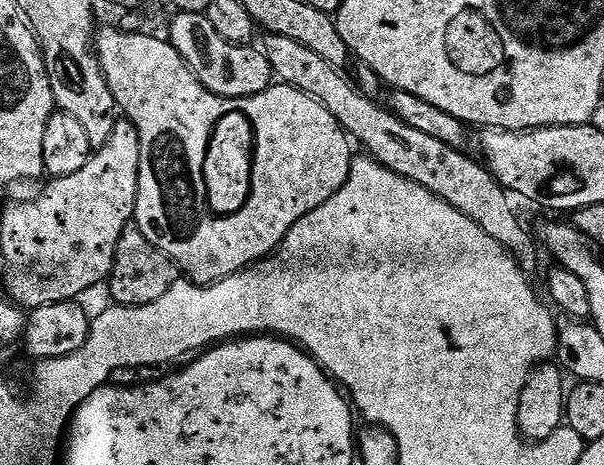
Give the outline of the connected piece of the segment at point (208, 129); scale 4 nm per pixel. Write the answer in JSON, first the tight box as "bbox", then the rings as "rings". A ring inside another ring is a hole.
{"bbox":[96,27,352,285],"rings":[[[120,27],[99,28],[96,33],[96,52],[102,74],[106,76],[106,82],[116,99],[121,116],[132,122],[140,139],[138,198],[134,204],[133,224],[137,225],[140,231],[144,231],[144,239],[148,239],[148,243],[152,243],[164,255],[171,257],[189,280],[199,285],[213,285],[223,277],[239,273],[255,261],[269,257],[286,238],[288,231],[292,231],[297,221],[316,211],[316,207],[328,203],[328,199],[332,199],[332,195],[336,195],[336,191],[344,187],[344,183],[350,178],[352,141],[338,120],[316,98],[309,97],[304,91],[293,89],[290,85],[274,83],[263,93],[251,97],[221,97],[208,91],[199,83],[194,72],[184,63],[184,59],[180,59],[178,52],[170,46],[169,40],[162,38],[161,41],[158,37],[149,37],[148,33],[125,33]]]}

